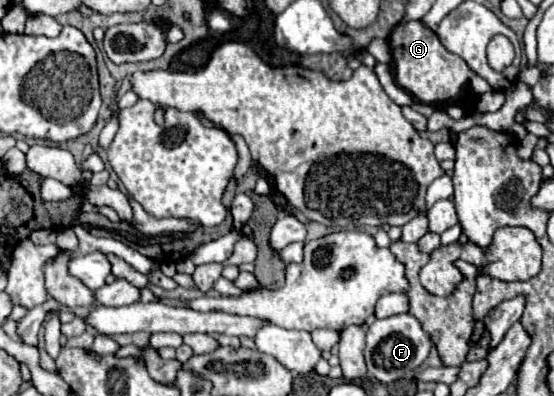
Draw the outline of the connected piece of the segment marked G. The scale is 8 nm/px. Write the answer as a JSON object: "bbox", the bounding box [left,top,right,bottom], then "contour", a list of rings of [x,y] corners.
{"bbox":[389,21,491,105],"contour":[[[421,21],[395,25],[389,33],[389,47],[395,61],[399,87],[403,87],[411,97],[415,97],[421,103],[429,103],[429,105],[443,103],[455,97],[463,85],[469,85],[479,95],[491,91],[489,83],[483,77],[479,77],[475,71],[471,71],[461,57],[449,53],[441,45],[439,37],[429,27],[423,27]]]}

